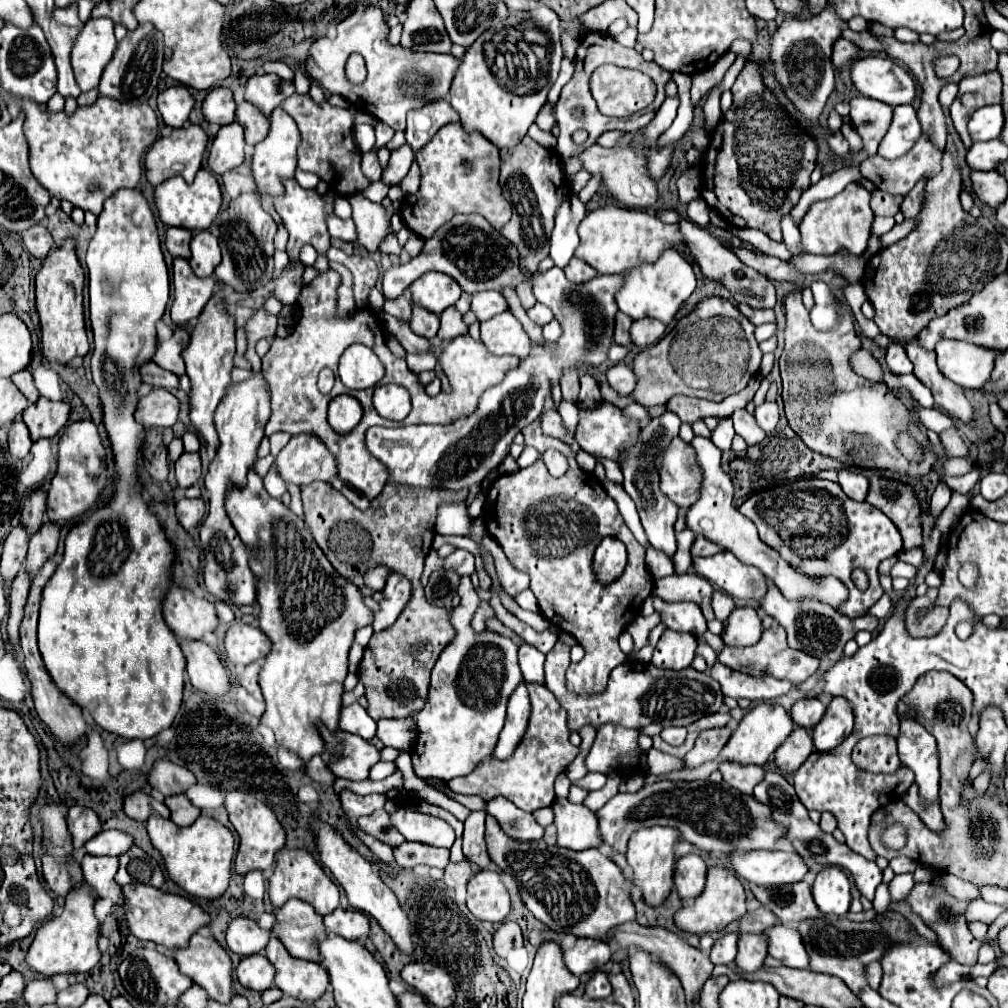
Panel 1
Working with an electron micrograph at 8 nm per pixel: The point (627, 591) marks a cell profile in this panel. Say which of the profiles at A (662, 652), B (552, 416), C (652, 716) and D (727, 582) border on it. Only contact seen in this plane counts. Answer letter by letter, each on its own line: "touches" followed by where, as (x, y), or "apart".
A: apart
B: touches (550, 435)
C: touches (594, 693)
D: apart

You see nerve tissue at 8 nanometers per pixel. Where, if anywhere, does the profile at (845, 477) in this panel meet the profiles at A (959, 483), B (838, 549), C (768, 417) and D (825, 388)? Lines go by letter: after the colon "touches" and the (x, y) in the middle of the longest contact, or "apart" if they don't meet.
A: apart
B: touches (847, 494)
C: apart
D: touches (854, 468)

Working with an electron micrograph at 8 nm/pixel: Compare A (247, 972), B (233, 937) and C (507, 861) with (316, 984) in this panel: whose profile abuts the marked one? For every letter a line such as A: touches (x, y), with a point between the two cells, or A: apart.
A: touches (272, 966)
B: touches (266, 944)
C: apart

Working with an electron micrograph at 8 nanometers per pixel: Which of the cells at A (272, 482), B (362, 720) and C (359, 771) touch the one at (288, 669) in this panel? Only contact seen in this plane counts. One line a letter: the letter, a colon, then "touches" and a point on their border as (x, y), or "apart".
A: touches (268, 492)
B: touches (337, 716)
C: touches (320, 734)

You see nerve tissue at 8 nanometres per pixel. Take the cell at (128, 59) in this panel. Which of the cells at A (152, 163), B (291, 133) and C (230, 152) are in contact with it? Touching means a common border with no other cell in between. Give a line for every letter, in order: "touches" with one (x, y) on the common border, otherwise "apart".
A: apart
B: apart
C: apart

